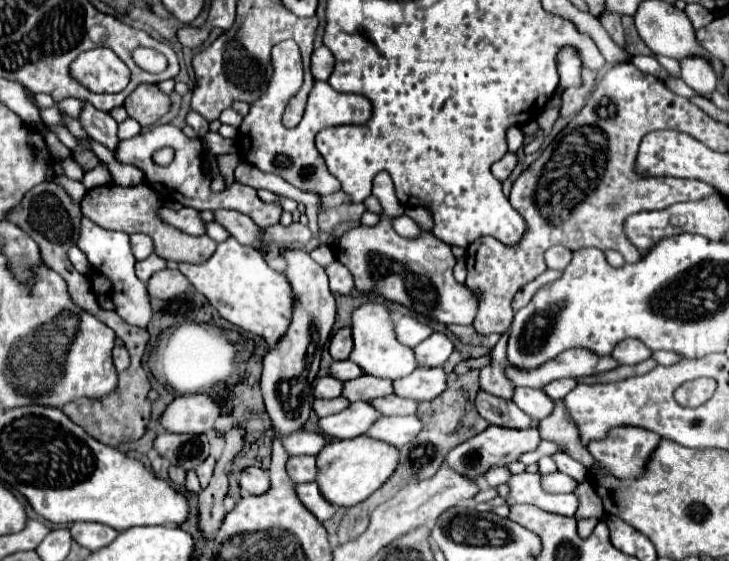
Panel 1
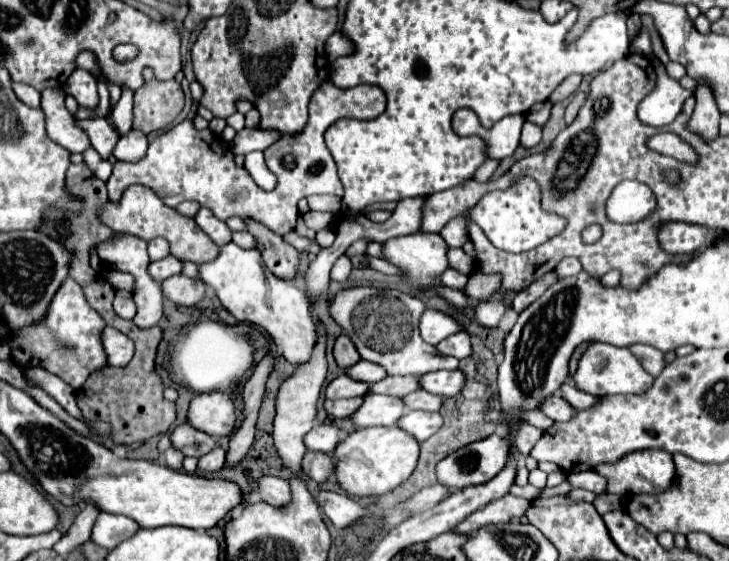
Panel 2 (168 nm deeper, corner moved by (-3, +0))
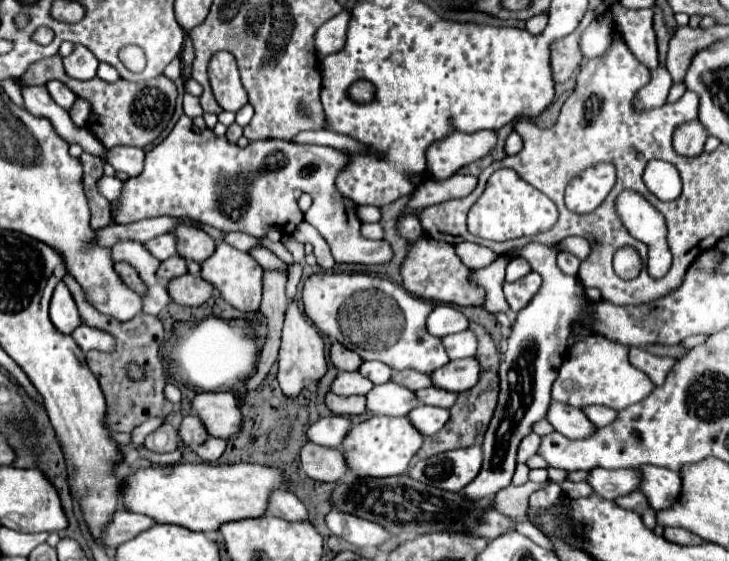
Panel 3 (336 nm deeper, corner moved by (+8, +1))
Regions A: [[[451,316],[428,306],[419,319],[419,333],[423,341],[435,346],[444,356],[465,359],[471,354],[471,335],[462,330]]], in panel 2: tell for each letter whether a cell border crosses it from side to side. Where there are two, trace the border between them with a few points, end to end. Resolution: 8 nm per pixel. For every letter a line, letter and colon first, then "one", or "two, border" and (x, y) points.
A: two, border (461, 330), (449, 334), (435, 346)

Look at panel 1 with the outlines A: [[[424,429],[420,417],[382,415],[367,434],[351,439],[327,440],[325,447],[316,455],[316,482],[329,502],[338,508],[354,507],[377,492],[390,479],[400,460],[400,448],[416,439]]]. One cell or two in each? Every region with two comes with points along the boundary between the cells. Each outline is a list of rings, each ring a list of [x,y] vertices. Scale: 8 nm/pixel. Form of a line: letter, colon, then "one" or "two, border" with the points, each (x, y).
A: two, border (366, 434), (375, 439), (394, 444), (399, 448)

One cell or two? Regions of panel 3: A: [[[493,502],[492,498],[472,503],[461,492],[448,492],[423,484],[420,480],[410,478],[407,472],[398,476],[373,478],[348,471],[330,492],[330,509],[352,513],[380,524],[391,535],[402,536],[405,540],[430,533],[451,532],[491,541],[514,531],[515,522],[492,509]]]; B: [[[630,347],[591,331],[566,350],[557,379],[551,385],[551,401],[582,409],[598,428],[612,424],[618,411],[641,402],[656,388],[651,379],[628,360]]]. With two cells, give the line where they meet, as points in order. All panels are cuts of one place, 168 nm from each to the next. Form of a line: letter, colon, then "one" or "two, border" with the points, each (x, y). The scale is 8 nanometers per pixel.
A: one
B: two, border (581, 408), (588, 404), (598, 404), (617, 411)

